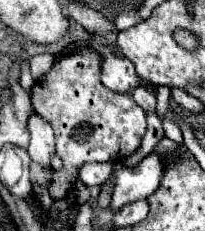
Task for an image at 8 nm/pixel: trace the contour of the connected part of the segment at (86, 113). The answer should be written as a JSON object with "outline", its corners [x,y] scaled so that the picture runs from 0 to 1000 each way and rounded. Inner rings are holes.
{"outline":[[[463,216],[434,225],[385,225],[385,234],[337,234],[307,242],[268,268],[268,286],[249,294],[249,312],[180,346],[171,372],[151,381],[151,442],[161,442],[161,476],[190,502],[220,502],[220,519],[259,545],[268,589],[278,589],[278,671],[307,693],[307,727],[278,736],[200,736],[200,719],[151,701],[151,788],[161,788],[161,831],[180,840],[200,892],[220,900],[220,918],[288,918],[307,900],[337,900],[346,883],[366,883],[366,848],[356,848],[356,788],[376,771],[385,727],[415,701],[571,701],[580,684],[610,693],[620,675],[639,675],[698,606],[717,528],[707,528],[707,485],[698,468],[678,468],[678,450],[659,450],[649,416],[620,398],[541,398],[532,381],[502,372],[493,355],[493,277],[502,277],[502,242],[483,242]]]}

